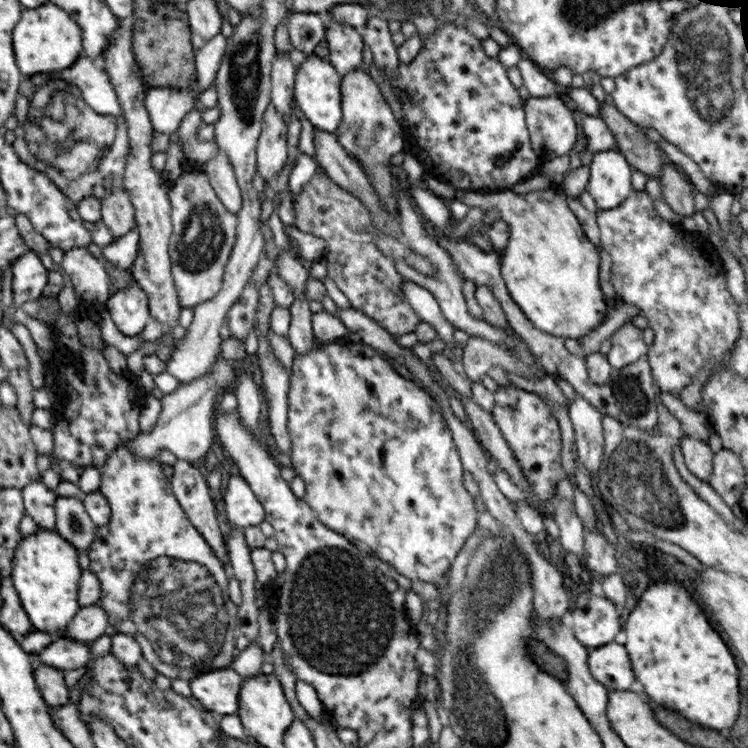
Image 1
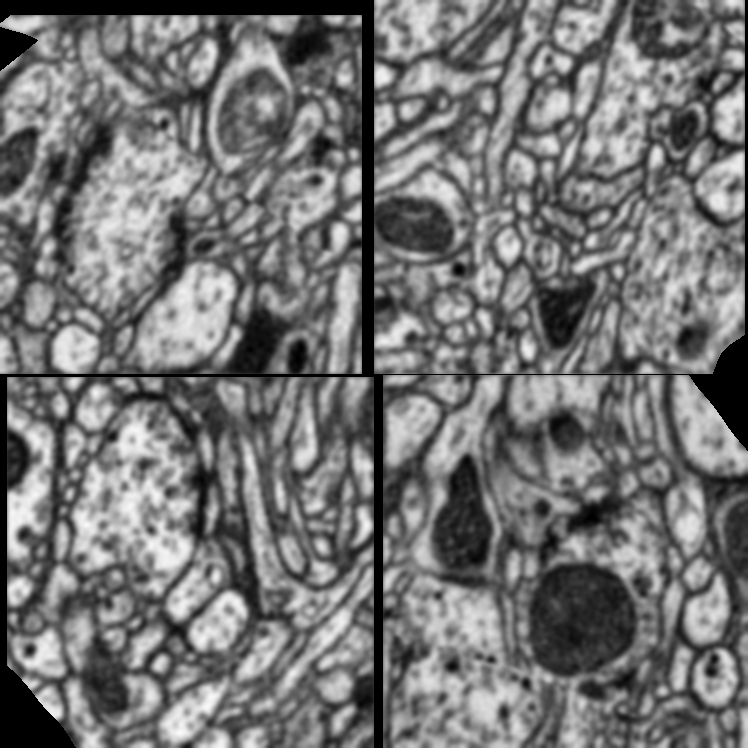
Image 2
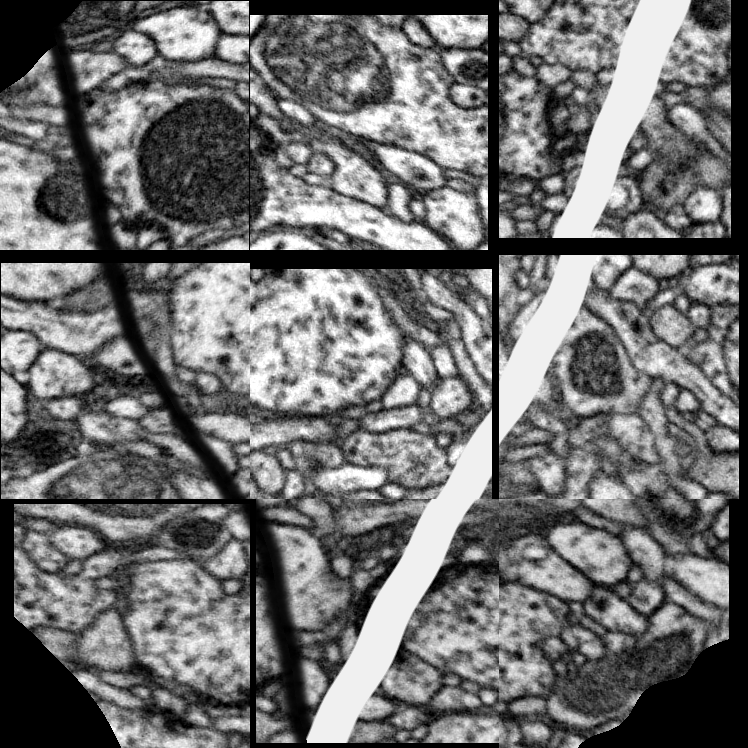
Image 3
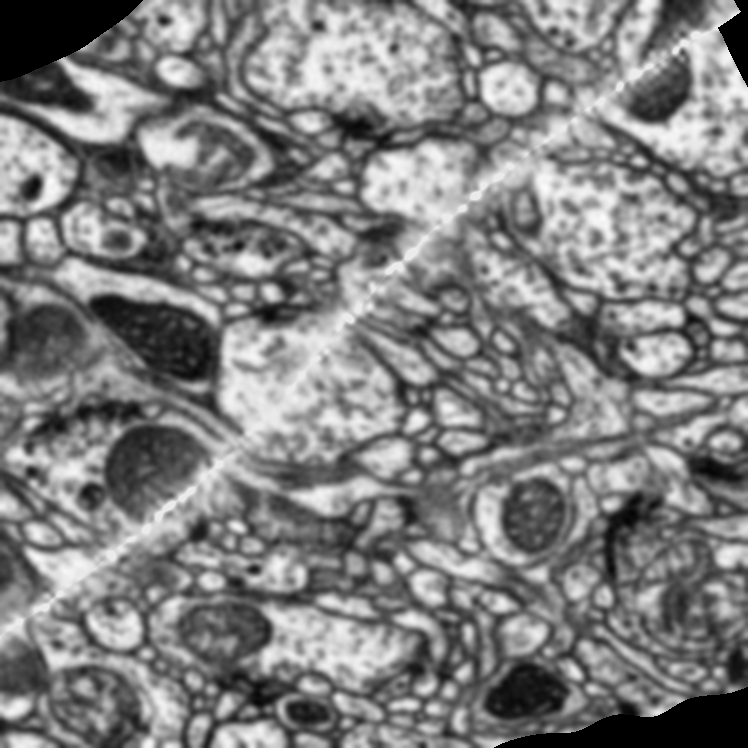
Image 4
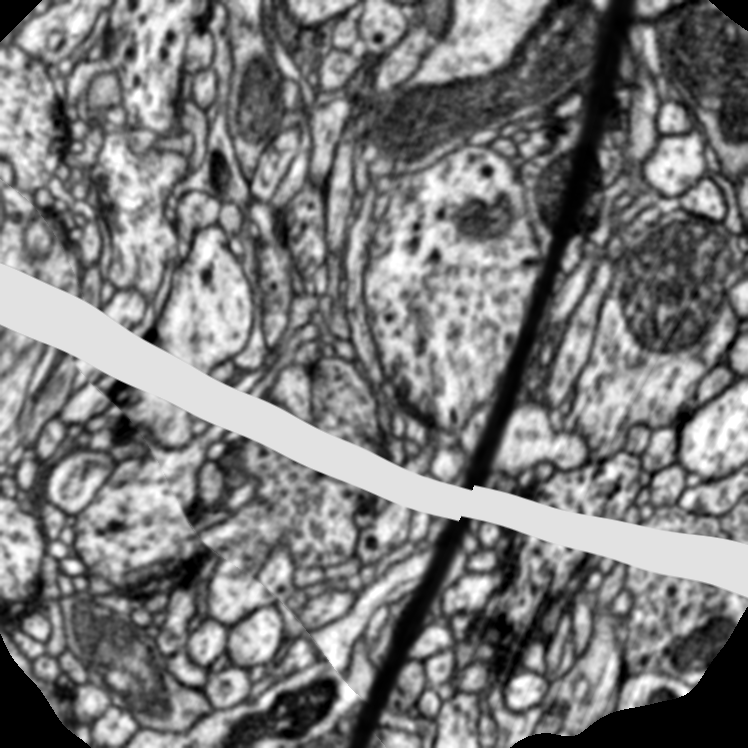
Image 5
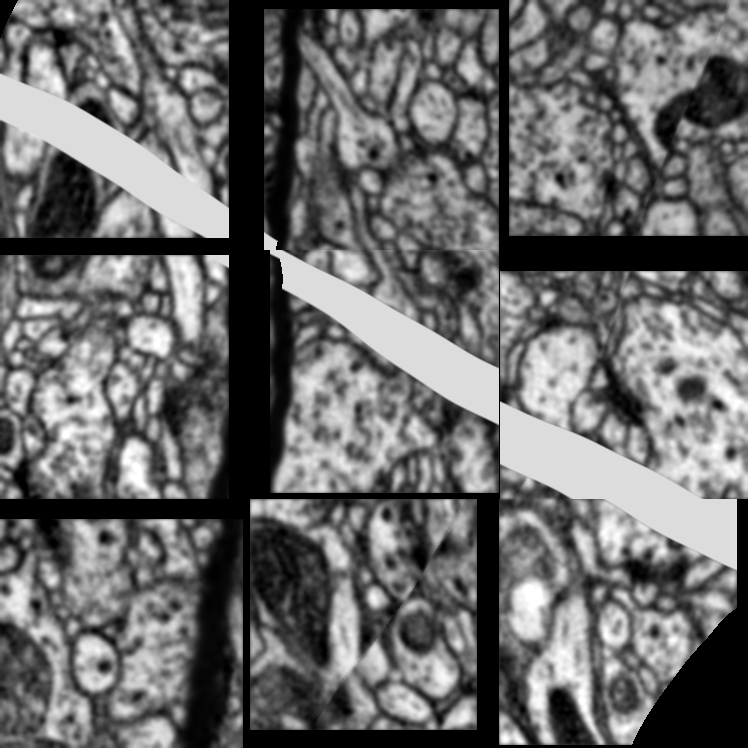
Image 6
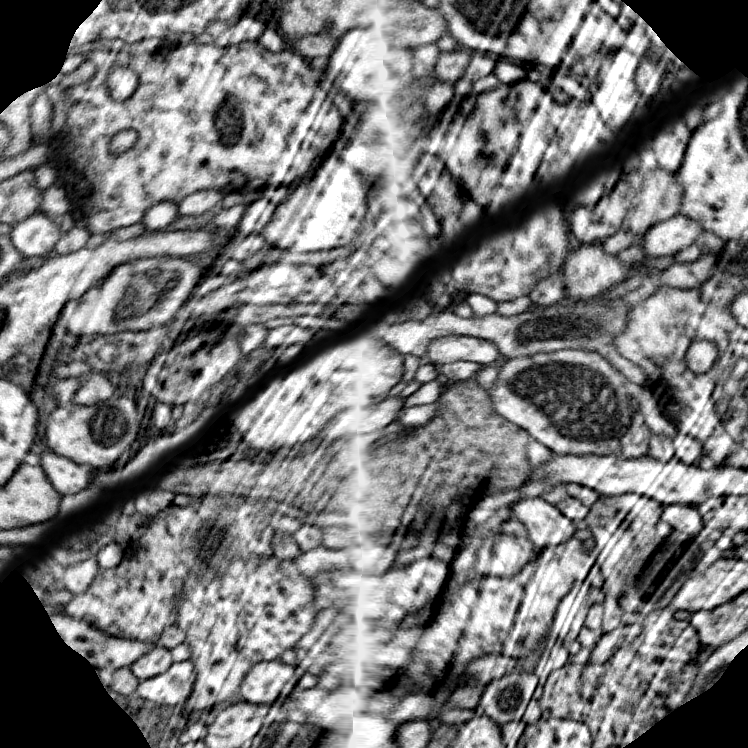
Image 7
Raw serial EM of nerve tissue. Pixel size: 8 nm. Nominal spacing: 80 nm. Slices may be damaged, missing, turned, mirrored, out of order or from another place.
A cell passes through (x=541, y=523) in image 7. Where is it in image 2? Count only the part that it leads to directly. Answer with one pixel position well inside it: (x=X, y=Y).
(x=519, y=168)

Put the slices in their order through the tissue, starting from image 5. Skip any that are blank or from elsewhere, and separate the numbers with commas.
5, 1, 3, 2, 4, 6, 7

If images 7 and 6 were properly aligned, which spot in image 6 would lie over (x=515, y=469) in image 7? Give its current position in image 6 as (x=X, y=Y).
(x=194, y=324)

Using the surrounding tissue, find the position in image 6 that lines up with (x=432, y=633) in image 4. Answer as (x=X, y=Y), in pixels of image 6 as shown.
(x=111, y=336)

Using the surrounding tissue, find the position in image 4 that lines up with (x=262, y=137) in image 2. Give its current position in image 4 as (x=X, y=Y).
(x=219, y=176)

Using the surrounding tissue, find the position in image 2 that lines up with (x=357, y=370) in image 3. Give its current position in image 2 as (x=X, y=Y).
(x=396, y=24)

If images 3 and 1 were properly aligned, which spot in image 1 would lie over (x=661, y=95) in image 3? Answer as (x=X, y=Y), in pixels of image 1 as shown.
(x=5, y=376)

